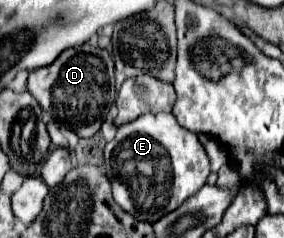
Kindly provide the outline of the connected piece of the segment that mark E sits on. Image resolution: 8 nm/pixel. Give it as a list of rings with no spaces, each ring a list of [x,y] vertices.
[[[147,112],[145,116],[139,116],[133,122],[121,124],[117,128],[115,138],[111,142],[107,142],[105,172],[107,172],[107,178],[111,180],[115,202],[125,212],[135,216],[137,220],[155,222],[161,216],[177,210],[189,196],[197,194],[207,184],[211,166],[209,166],[209,156],[207,156],[203,144],[199,142],[197,134],[181,128],[173,114],[149,114]]]

